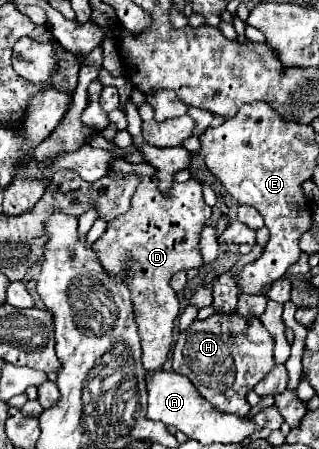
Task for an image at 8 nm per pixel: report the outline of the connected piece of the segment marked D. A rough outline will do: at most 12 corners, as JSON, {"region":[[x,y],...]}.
{"region":[[139,177],[129,211],[93,243],[125,273],[145,369],[179,315],[169,281],[203,267],[199,181]]}

